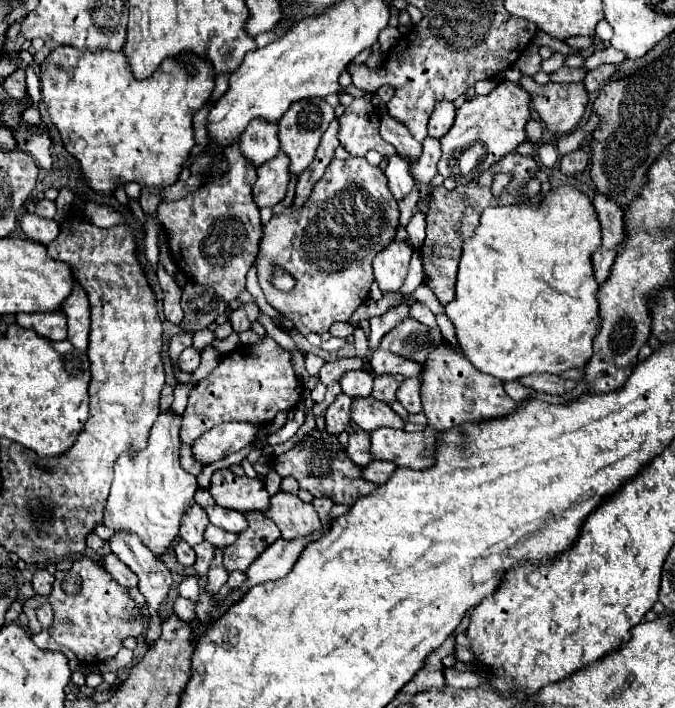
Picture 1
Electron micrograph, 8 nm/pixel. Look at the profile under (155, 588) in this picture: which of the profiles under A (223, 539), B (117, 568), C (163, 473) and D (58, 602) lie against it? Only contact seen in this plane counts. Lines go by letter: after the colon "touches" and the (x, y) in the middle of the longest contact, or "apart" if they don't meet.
A: apart
B: touches (127, 566)
C: touches (141, 542)
D: touches (146, 624)

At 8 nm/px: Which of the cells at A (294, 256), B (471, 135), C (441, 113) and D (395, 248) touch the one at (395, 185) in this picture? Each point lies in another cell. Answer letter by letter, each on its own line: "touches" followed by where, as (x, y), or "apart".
A: touches (388, 186)
B: apart
C: apart
D: apart

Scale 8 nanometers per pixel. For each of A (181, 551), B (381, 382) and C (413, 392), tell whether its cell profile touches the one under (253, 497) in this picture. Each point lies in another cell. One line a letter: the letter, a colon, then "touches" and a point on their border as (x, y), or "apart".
A: apart
B: apart
C: apart

